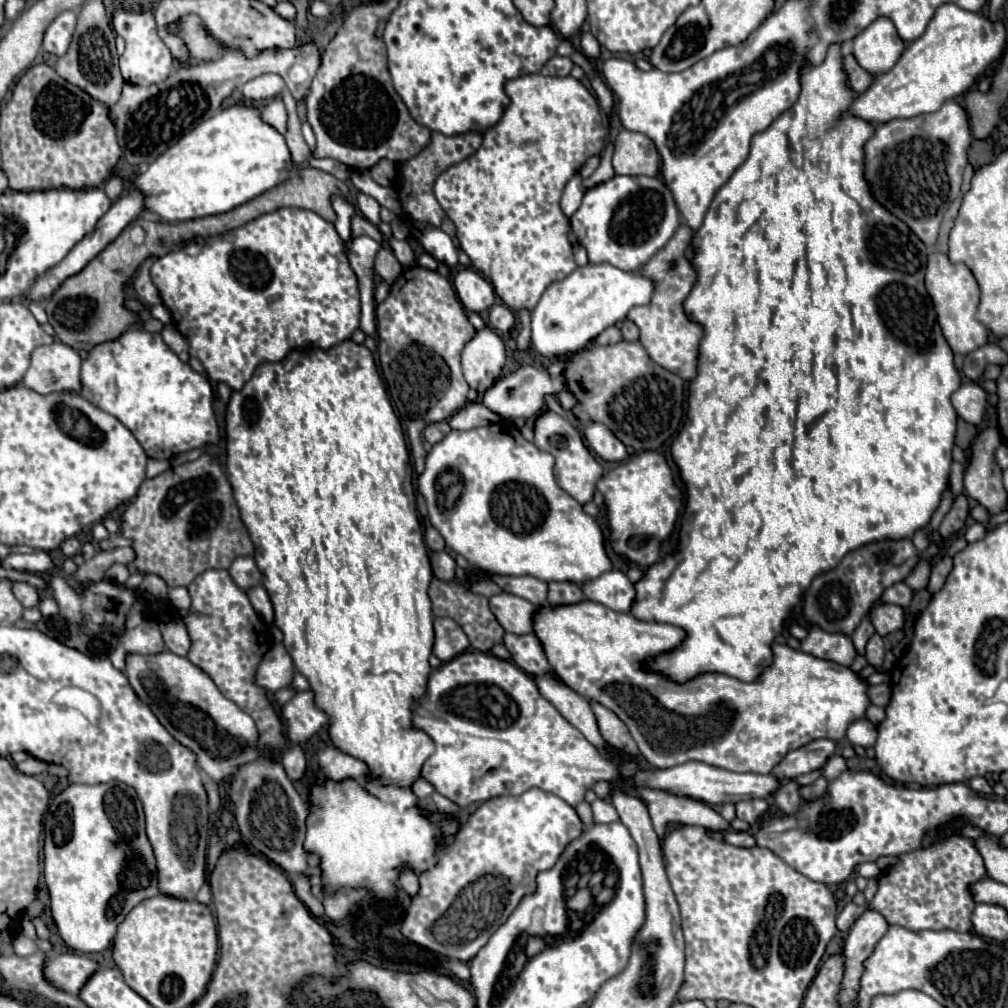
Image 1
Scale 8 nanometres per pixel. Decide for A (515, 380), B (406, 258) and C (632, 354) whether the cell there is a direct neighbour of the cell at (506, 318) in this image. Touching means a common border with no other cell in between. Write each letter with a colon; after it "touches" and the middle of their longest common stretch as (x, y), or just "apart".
A: apart
B: apart
C: apart

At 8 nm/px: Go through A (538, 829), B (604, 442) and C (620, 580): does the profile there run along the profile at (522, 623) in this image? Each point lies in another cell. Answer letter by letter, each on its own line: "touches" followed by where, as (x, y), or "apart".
A: apart
B: apart
C: apart

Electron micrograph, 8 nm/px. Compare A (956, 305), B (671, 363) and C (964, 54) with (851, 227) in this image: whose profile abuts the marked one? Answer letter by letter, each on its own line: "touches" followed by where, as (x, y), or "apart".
A: touches (934, 308)
B: touches (689, 318)
C: touches (858, 116)

